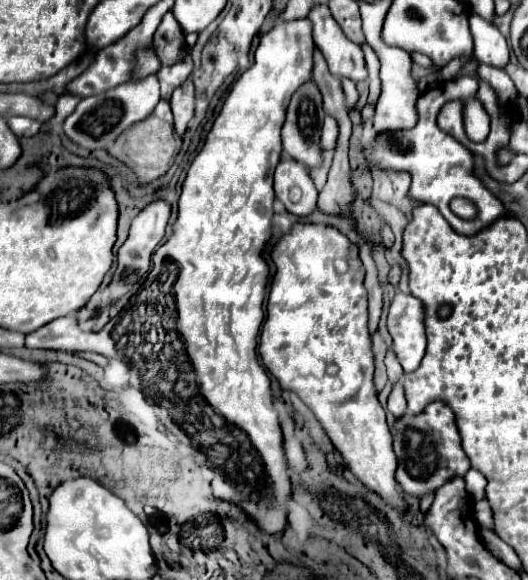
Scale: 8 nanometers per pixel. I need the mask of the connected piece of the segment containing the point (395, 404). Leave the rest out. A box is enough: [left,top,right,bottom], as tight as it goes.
[388,383,408,419]

